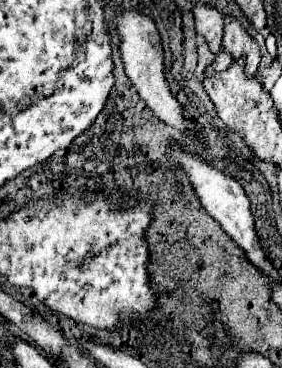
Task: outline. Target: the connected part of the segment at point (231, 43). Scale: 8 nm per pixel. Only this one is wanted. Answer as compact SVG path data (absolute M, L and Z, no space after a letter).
M226 17L222 47L228 53L232 53L234 59L244 55L246 57L246 75L256 75L256 69L260 63L260 49L256 45L256 41L252 39L252 35L240 25L240 21L236 17Z

